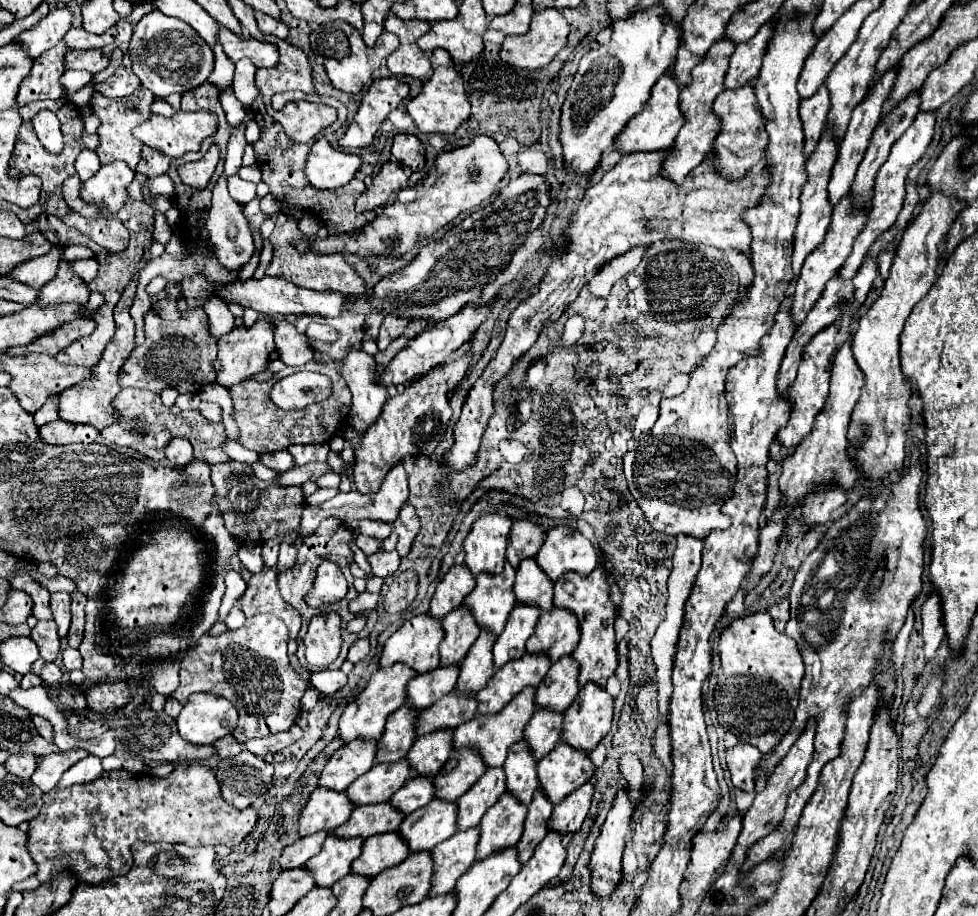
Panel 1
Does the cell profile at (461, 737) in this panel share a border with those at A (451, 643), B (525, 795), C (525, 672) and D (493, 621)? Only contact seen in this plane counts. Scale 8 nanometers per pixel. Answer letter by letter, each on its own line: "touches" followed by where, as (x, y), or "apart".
A: apart
B: touches (507, 750)
C: touches (507, 702)
D: apart

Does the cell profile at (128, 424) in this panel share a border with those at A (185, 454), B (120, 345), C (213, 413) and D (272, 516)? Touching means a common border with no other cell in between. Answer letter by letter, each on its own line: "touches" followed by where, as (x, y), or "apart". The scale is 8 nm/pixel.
A: touches (185, 439)
B: touches (116, 412)
C: touches (206, 417)
D: touches (220, 462)

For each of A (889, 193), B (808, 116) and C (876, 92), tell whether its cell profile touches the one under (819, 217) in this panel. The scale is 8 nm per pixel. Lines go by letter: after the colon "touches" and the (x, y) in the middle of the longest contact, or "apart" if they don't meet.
A: apart
B: touches (817, 142)
C: touches (830, 174)

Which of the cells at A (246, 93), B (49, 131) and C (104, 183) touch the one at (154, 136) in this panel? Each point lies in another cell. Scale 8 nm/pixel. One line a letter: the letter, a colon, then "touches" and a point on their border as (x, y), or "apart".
A: apart
B: apart
C: apart

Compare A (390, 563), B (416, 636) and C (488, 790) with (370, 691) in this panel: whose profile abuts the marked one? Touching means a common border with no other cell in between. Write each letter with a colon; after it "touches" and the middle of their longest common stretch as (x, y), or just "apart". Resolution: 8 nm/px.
A: apart
B: touches (400, 662)
C: apart

